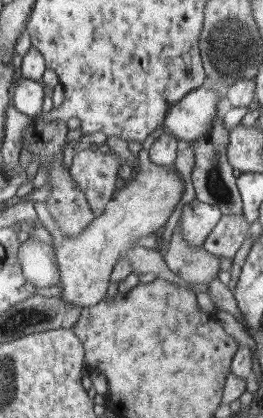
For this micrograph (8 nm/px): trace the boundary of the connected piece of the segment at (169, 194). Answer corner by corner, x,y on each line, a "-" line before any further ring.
142,148
139,152
139,160
136,162
138,167
137,175
132,176
120,192
117,198
113,197
106,205
102,215
94,218
78,235
66,235
59,225
53,220
53,215
46,209
42,203
36,203
36,211
40,215
40,225
46,227
52,235
53,249
56,254
57,266
59,269
59,283
62,287
61,295
63,301
70,303
72,306
93,307
102,302
108,291
108,285
111,281
110,276
115,263
121,260
123,255
135,247
134,243
141,237
160,231
160,227
166,225
166,221
170,219
172,211
176,209
176,205
180,203
184,186
182,185
182,175
176,171
175,167
158,166
151,163
149,150

